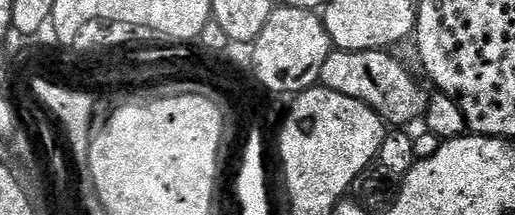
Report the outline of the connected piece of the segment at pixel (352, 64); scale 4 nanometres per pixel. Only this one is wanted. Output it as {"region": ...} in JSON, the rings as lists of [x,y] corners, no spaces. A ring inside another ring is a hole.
{"region":[[[331,50],[328,61],[324,61],[324,69],[320,80],[321,86],[332,89],[336,93],[344,93],[344,97],[358,99],[364,105],[368,105],[383,123],[394,129],[406,129],[423,118],[426,109],[430,105],[430,95],[420,84],[414,80],[414,75],[394,56],[389,50],[384,51],[339,51]]]}

